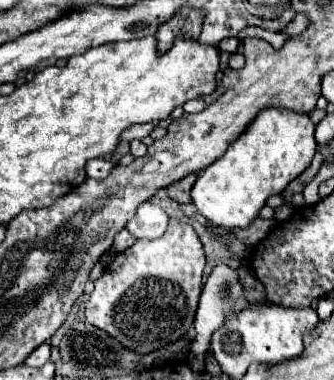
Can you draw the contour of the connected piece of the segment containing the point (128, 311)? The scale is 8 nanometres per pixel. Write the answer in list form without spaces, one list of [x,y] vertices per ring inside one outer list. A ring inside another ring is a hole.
[[[169,219],[169,227],[159,239],[137,239],[133,247],[119,253],[105,273],[95,281],[95,289],[85,307],[85,317],[97,329],[111,333],[121,345],[141,355],[179,341],[193,327],[201,293],[205,255],[201,239],[191,223]]]

